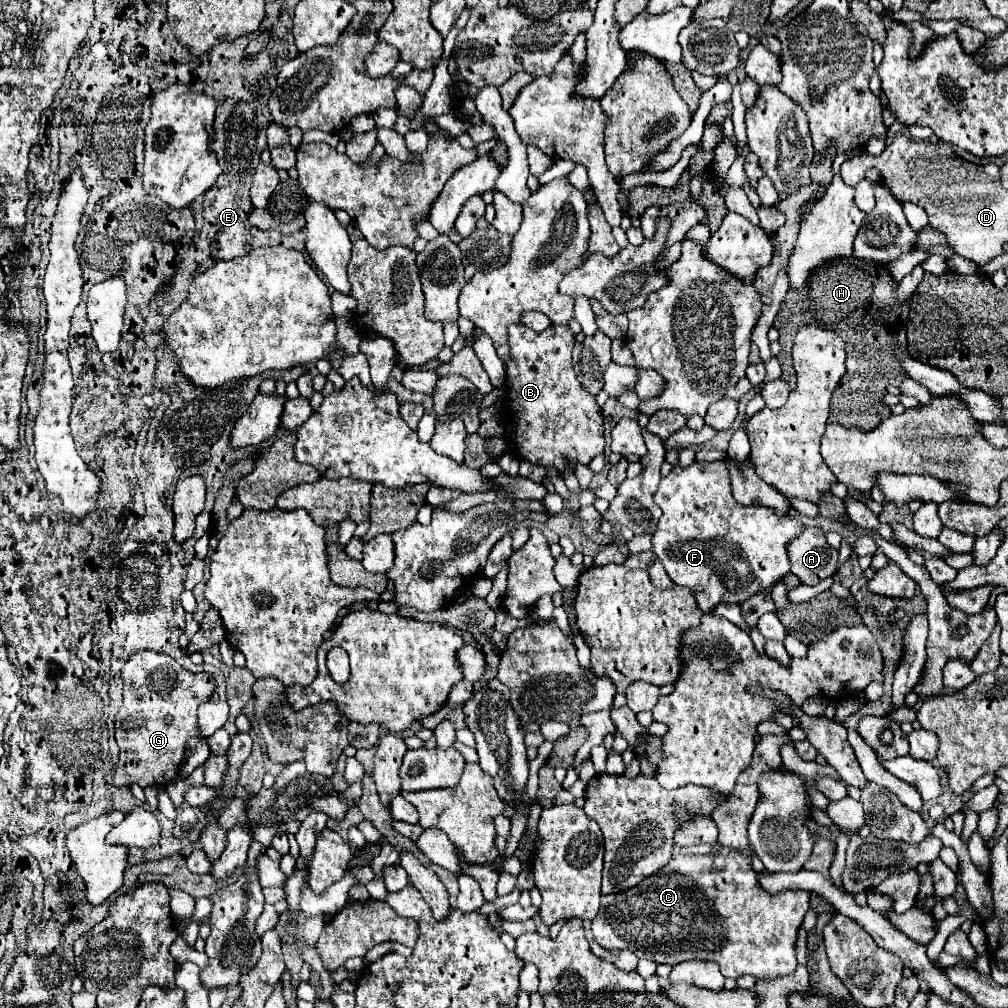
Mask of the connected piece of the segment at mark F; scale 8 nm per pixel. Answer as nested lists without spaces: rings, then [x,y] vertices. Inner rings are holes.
[[[713,461],[693,463],[685,469],[675,467],[671,475],[661,479],[655,503],[661,507],[663,515],[657,523],[657,531],[653,533],[653,553],[675,585],[683,585],[693,591],[697,607],[701,607],[703,613],[711,613],[719,603],[741,605],[757,591],[775,585],[785,573],[789,573],[791,563],[785,545],[801,533],[801,521],[791,515],[779,517],[767,507],[747,507],[737,503],[731,495],[729,469],[725,463]]]

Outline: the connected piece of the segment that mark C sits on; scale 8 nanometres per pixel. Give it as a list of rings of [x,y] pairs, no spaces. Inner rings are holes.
[[[723,847],[717,855],[683,855],[673,853],[673,859],[665,869],[657,871],[649,879],[643,879],[637,887],[601,897],[601,911],[593,919],[595,941],[607,951],[629,949],[639,959],[655,963],[677,965],[689,959],[715,961],[721,967],[723,977],[737,979],[741,975],[755,975],[757,979],[775,979],[797,969],[795,941],[797,931],[809,911],[809,891],[781,891],[771,895],[757,883],[757,873],[751,869],[749,855],[753,851],[735,851]]]

